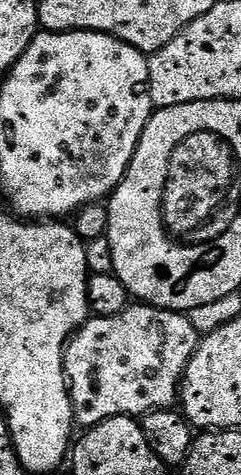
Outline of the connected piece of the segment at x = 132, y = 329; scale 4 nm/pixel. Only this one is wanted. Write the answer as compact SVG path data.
M129 305L119 315L101 317L100 315L88 318L87 322L67 340L67 352L63 355L63 371L67 374L67 386L71 388L71 404L75 406L75 421L80 428L90 429L96 427L101 421L112 419L118 415L142 417L150 411L162 411L176 406L181 395L183 374L187 371L193 353L199 347L201 334L190 323L188 316L181 311L167 311L164 307L150 305Z

